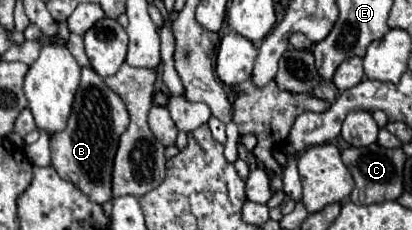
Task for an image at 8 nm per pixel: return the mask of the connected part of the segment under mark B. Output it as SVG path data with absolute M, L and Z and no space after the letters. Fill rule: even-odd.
M90 67L82 69L80 89L74 99L74 107L64 131L50 139L52 167L64 179L76 185L82 193L88 195L92 203L106 203L112 199L112 163L118 149L118 139L128 127L128 111L106 87L104 79Z

